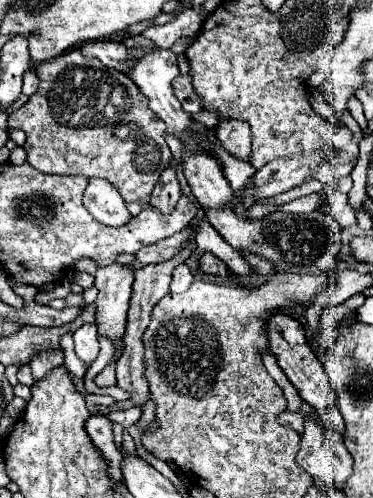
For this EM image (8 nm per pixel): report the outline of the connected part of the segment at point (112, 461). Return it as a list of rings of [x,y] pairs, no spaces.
[[[91,414],[85,422],[85,432],[89,434],[91,442],[99,448],[101,456],[107,462],[107,474],[115,482],[123,482],[123,472],[121,472],[121,452],[117,452],[117,446],[113,442],[113,432],[111,432],[111,420],[99,414]]]

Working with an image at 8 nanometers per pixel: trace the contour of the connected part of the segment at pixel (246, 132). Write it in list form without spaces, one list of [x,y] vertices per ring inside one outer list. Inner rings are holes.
[[[223,120],[215,126],[219,136],[219,144],[231,152],[231,156],[239,156],[239,160],[251,158],[251,128],[243,124],[243,120]]]

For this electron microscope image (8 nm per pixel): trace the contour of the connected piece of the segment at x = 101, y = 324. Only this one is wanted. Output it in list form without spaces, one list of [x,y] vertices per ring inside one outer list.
[[[125,264],[97,268],[95,286],[99,288],[99,296],[95,300],[99,336],[109,336],[115,348],[119,348],[127,324],[133,272],[127,272]]]

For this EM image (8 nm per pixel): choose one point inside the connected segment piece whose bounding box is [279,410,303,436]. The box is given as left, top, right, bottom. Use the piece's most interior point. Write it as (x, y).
(288, 418)

